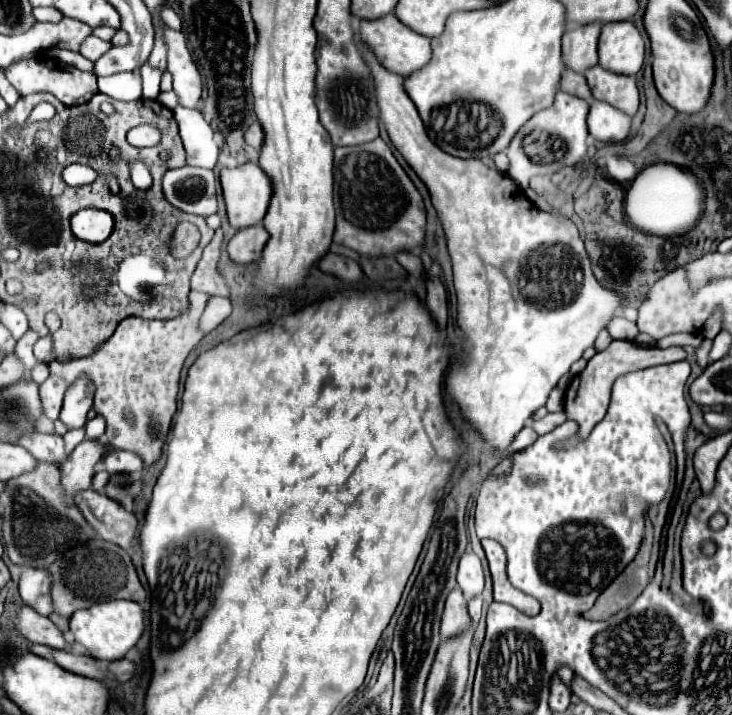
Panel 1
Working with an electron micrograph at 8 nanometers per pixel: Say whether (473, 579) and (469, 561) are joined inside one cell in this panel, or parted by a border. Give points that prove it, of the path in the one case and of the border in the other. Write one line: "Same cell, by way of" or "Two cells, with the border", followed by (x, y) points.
Same cell, by way of (472, 570)

